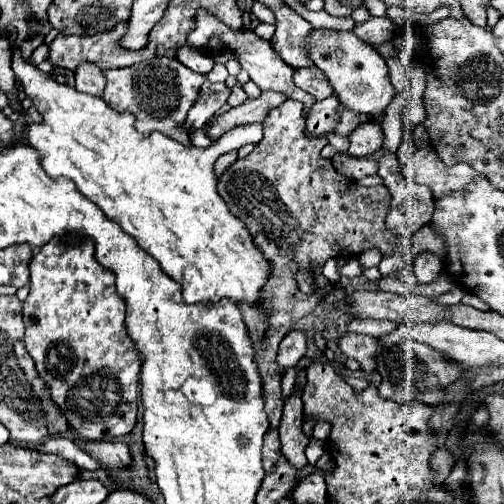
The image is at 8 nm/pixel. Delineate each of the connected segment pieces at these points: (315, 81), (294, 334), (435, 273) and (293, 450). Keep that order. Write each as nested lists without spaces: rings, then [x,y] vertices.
[[[315,65],[305,67],[305,69],[295,69],[293,81],[297,87],[307,91],[315,101],[323,101],[333,95],[333,87],[329,85],[325,75]]]
[[[291,331],[283,337],[275,361],[277,361],[277,365],[287,369],[287,367],[297,365],[297,361],[303,355],[305,355],[305,335],[303,335],[303,331]]]
[[[429,251],[419,253],[419,255],[415,257],[415,261],[413,261],[413,273],[415,273],[417,281],[421,281],[421,283],[431,283],[431,281],[435,281],[435,279],[439,277],[441,269],[443,269],[441,259],[439,259],[437,255],[429,253]]]
[[[295,389],[291,399],[285,401],[283,419],[281,419],[281,427],[279,427],[281,453],[295,469],[303,469],[307,465],[305,447],[307,447],[309,439],[301,431],[301,425],[303,425],[301,415],[303,415],[303,401],[301,401],[301,393]]]

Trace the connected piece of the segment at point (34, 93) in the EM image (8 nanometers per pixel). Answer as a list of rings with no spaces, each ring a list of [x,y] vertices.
[[[19,51],[13,53],[13,71],[21,81],[25,95],[43,115],[43,123],[33,123],[25,129],[25,143],[43,153],[41,165],[49,177],[69,177],[77,189],[107,215],[107,219],[119,223],[145,253],[159,261],[161,269],[171,279],[181,283],[185,303],[219,303],[221,299],[229,299],[233,303],[243,301],[255,305],[259,301],[261,289],[269,279],[269,261],[257,251],[245,223],[233,217],[225,201],[219,197],[213,165],[229,151],[241,149],[247,143],[257,145],[263,137],[261,123],[231,129],[207,149],[185,147],[159,131],[153,131],[149,137],[137,133],[133,127],[135,117],[131,113],[115,113],[115,109],[111,109],[103,99],[57,83],[55,75],[39,71],[35,65],[25,61]]]

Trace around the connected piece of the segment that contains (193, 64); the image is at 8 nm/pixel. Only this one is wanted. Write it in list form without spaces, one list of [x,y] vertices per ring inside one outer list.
[[[187,46],[181,47],[176,53],[177,59],[191,70],[206,75],[214,66],[214,59]]]

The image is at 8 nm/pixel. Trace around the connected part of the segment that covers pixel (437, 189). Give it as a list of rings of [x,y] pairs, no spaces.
[[[421,147],[413,157],[415,167],[415,181],[427,185],[433,191],[435,199],[441,199],[455,191],[465,191],[473,177],[483,177],[473,167],[459,163],[453,167],[443,165],[437,153],[431,147]]]

